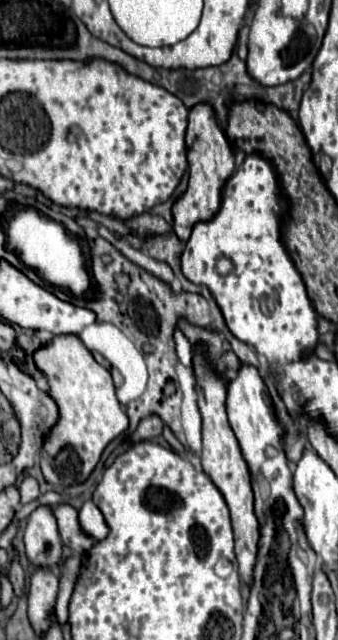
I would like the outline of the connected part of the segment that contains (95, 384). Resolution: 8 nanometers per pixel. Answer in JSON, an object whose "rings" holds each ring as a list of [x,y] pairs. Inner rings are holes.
{"rings":[[[55,335],[33,353],[35,367],[47,379],[47,393],[57,403],[59,419],[45,435],[41,469],[49,483],[69,487],[83,483],[101,459],[103,449],[127,431],[127,413],[115,397],[111,373],[99,365],[77,335]]]}

